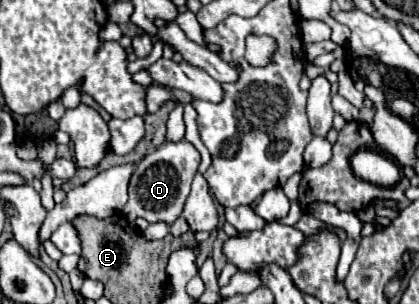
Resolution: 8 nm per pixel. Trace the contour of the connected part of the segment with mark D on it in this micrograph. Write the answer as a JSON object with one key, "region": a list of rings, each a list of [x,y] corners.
{"region":[[[186,140],[166,142],[160,148],[152,150],[138,162],[130,178],[130,200],[126,202],[124,212],[132,212],[134,218],[146,218],[148,222],[166,220],[168,224],[172,224],[182,214],[182,206],[190,194],[192,176],[196,176],[198,172],[198,164],[200,152]]]}

